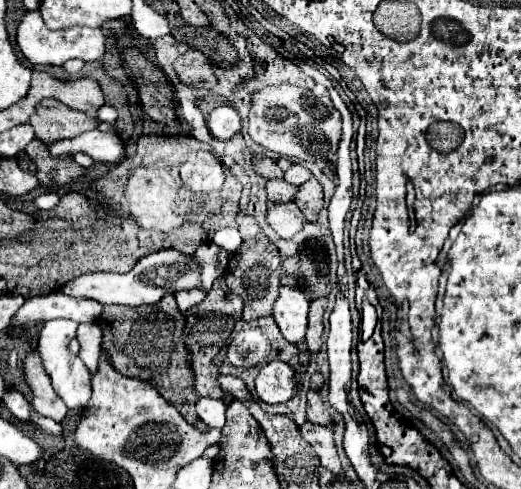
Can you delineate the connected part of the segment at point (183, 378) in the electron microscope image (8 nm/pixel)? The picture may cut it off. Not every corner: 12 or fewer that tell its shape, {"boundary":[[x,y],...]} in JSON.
{"boundary":[[104,306],[102,352],[156,390],[198,430],[184,314]]}

